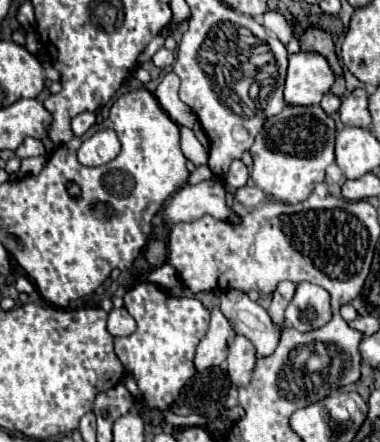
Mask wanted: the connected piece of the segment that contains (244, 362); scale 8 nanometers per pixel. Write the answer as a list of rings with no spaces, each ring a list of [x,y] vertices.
[[[235,336],[235,340],[229,346],[229,356],[227,356],[227,374],[233,386],[243,388],[251,382],[251,374],[255,368],[255,348],[253,344],[243,338],[243,336]]]

